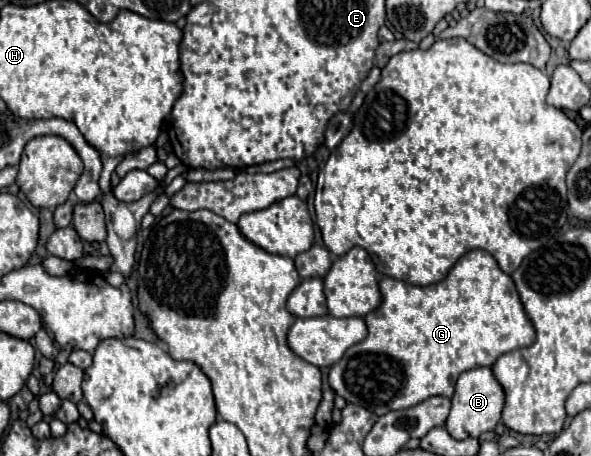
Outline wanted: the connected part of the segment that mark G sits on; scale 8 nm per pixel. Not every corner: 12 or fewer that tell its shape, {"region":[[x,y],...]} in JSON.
{"region":[[482,249],[440,283],[380,281],[368,337],[328,383],[376,415],[452,397],[530,347]]}

